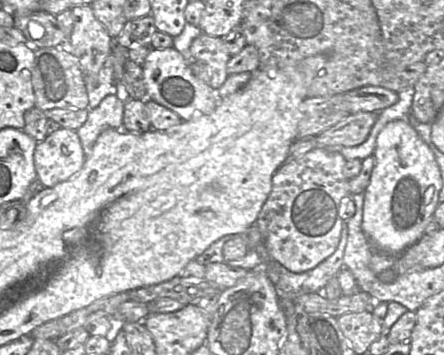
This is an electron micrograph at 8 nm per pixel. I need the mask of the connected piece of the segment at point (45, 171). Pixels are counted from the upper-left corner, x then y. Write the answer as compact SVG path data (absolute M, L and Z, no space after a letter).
M62 127L38 142L34 152L37 178L46 188L77 175L85 161L77 131Z

